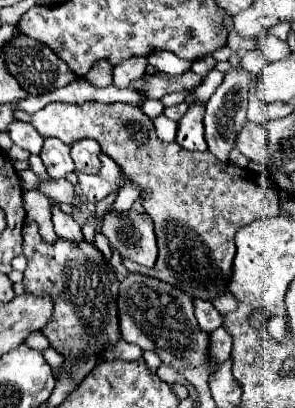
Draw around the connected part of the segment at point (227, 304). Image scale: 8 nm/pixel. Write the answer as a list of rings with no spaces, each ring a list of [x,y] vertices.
[[[221,295],[221,297],[215,297],[213,301],[211,301],[213,305],[215,305],[215,309],[219,311],[219,313],[229,313],[229,311],[233,311],[235,307],[237,307],[237,301],[233,299],[233,297],[229,297],[229,295]]]

